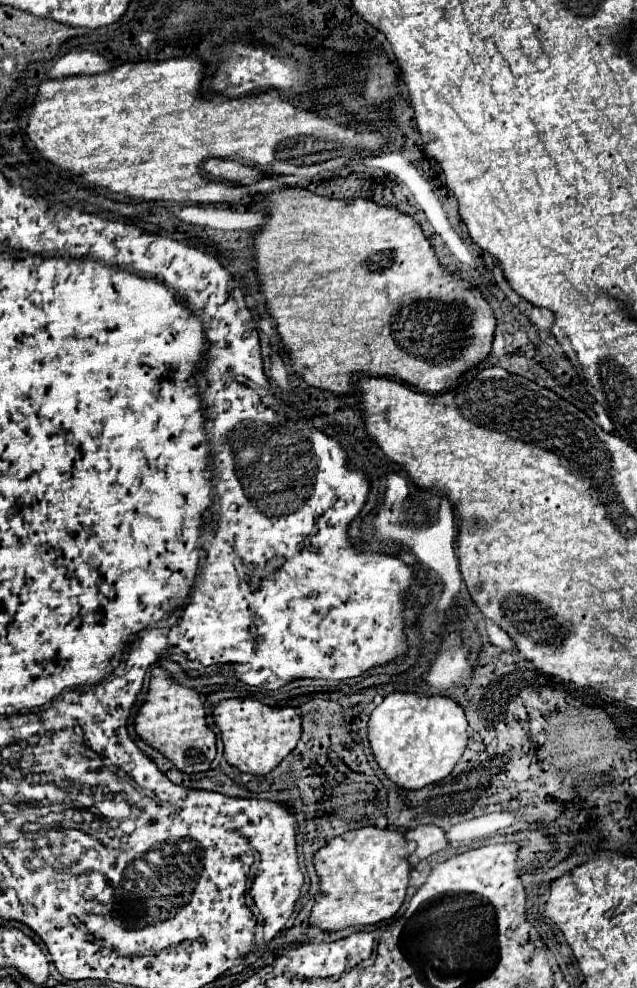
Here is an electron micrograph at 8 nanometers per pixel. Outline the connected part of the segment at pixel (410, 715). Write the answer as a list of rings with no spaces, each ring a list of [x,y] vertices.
[[[389,693],[381,705],[377,705],[369,717],[369,743],[379,767],[385,775],[403,789],[421,789],[429,783],[441,781],[451,773],[455,763],[461,759],[467,745],[467,717],[463,707],[451,697],[423,695],[423,693]]]

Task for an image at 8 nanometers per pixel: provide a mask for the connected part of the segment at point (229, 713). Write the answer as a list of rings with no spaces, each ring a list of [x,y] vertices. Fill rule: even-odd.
[[[225,699],[213,709],[213,719],[221,729],[225,759],[243,773],[269,773],[295,749],[301,737],[301,715],[295,707],[269,707],[257,699]]]

